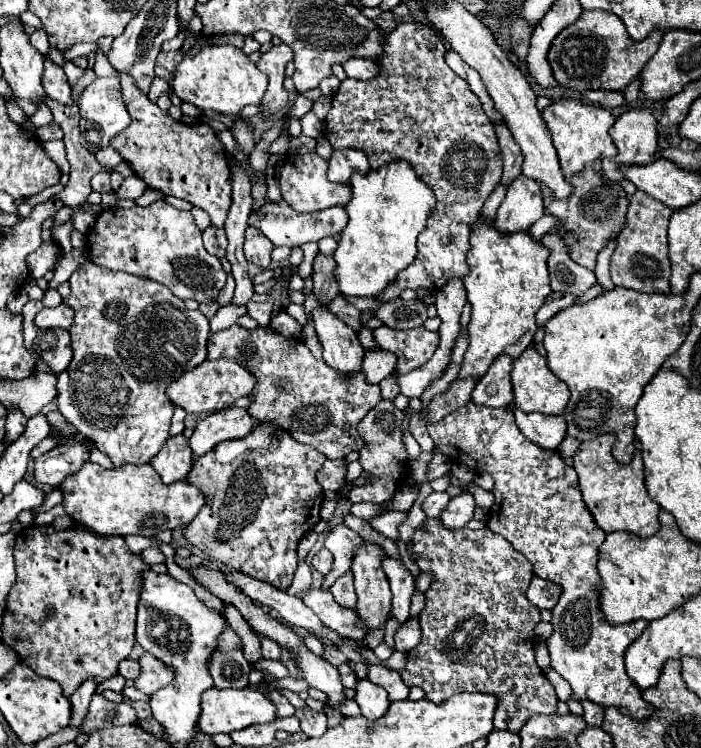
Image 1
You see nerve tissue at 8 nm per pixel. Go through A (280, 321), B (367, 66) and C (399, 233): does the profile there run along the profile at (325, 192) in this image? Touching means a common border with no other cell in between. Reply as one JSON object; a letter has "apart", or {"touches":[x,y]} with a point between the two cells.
{"A":"apart","B":"apart","C":{"touches":[351,195]}}

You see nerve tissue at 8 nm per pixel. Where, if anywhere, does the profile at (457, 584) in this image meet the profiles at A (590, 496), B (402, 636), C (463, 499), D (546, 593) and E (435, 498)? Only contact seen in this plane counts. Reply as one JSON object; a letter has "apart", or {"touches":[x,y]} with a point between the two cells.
{"A":"apart","B":{"touches":[420,635]},"C":{"touches":[450,528]},"D":{"touches":[528,598]},"E":{"touches":[432,517]}}

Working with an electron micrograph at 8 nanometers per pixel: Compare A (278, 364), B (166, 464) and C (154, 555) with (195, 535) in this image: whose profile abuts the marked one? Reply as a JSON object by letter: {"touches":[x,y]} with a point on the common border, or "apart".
{"A":{"touches":[293,438]},"B":{"touches":[190,468]},"C":"apart"}

